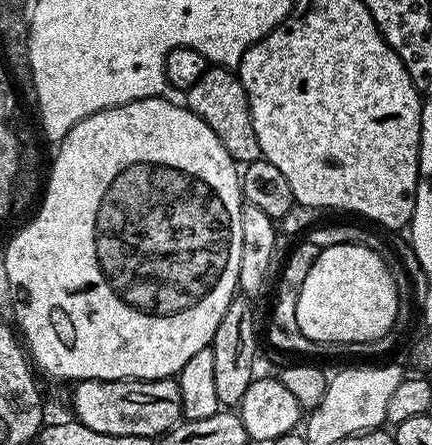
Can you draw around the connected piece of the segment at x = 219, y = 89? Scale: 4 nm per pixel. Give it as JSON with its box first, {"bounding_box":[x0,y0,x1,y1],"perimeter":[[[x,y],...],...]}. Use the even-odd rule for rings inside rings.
{"bounding_box":[185,66,262,166],"perimeter":[[[217,66],[207,67],[204,75],[196,81],[196,86],[185,89],[185,107],[195,112],[220,138],[224,150],[232,157],[235,164],[245,166],[262,159],[260,138],[256,138],[256,130],[252,126],[252,114],[248,106],[248,94],[231,69]]]}

